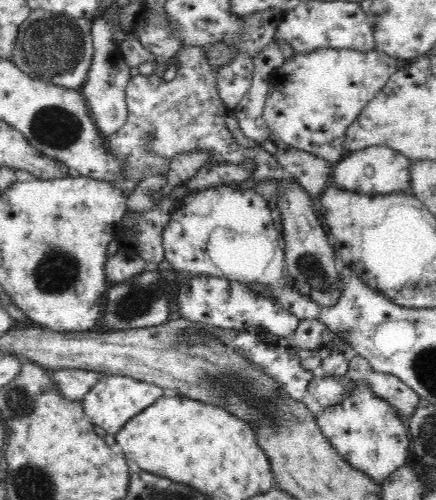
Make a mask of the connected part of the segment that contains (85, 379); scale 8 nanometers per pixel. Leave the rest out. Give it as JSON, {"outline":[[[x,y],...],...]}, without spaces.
{"outline":[[[47,369],[51,374],[53,382],[59,386],[59,392],[65,398],[71,401],[82,402],[85,395],[91,391],[91,387],[101,381],[103,377],[102,372],[96,372],[83,369],[59,369],[59,371],[52,371]]]}

